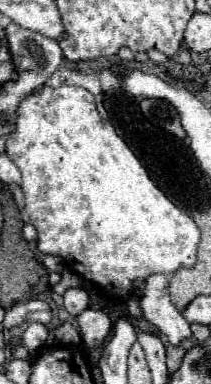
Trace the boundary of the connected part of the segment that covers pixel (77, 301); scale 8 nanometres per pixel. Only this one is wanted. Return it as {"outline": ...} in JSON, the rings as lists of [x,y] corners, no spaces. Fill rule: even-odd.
{"outline":[[[67,289],[63,299],[65,299],[65,303],[63,303],[65,309],[73,317],[77,317],[81,311],[85,311],[89,307],[89,295],[87,295],[85,289]]]}

